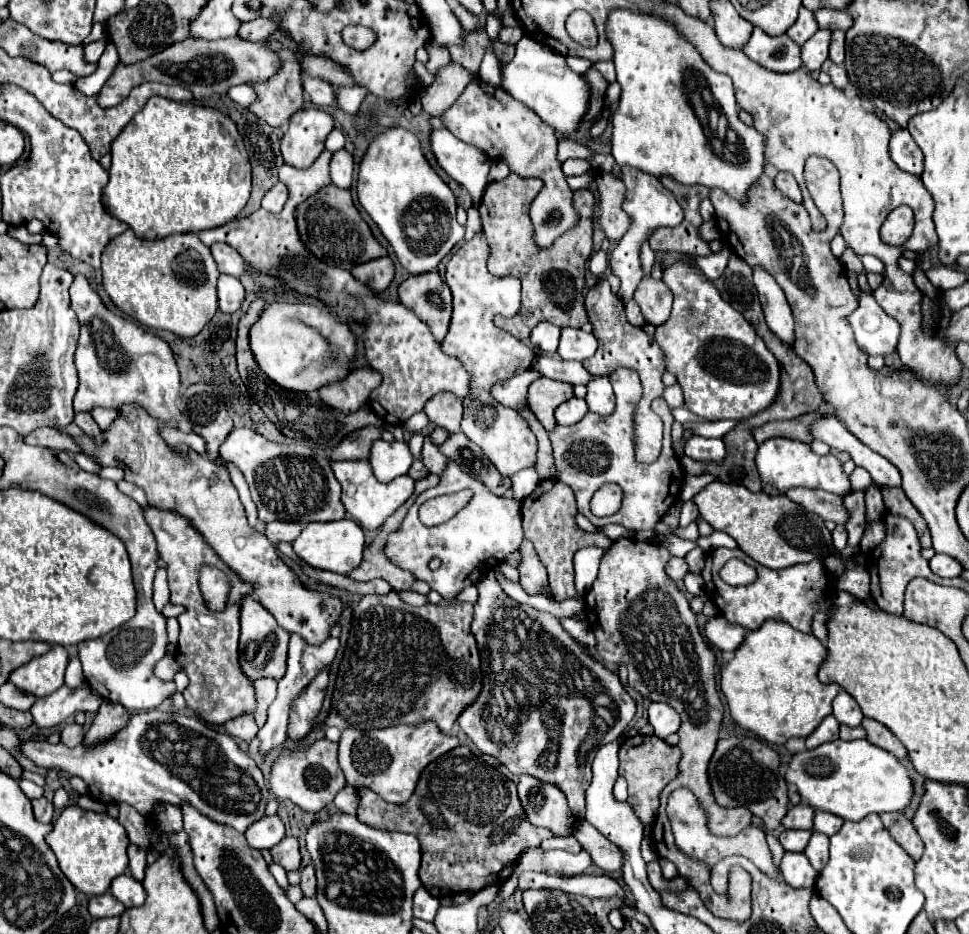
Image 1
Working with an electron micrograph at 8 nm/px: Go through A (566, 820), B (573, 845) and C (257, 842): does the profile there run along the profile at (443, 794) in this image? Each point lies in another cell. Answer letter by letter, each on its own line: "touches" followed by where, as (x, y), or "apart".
A: touches (526, 815)
B: touches (544, 839)
C: apart

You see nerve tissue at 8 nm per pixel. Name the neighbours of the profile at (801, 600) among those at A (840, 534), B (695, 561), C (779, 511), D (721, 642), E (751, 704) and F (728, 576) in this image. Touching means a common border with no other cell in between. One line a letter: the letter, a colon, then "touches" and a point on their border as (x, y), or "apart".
A: apart
B: touches (704, 564)
C: touches (775, 568)
D: touches (733, 622)
E: touches (781, 621)
F: touches (745, 563)

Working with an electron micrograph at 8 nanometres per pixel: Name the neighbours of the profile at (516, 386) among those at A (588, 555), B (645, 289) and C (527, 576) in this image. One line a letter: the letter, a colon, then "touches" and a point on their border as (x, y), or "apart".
A: apart
B: apart
C: apart

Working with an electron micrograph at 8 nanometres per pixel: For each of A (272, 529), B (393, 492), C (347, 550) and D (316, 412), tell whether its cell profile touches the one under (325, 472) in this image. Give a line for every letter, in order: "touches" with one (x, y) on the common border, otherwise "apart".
A: touches (285, 521)
B: touches (340, 486)
C: touches (324, 521)
D: touches (306, 443)

